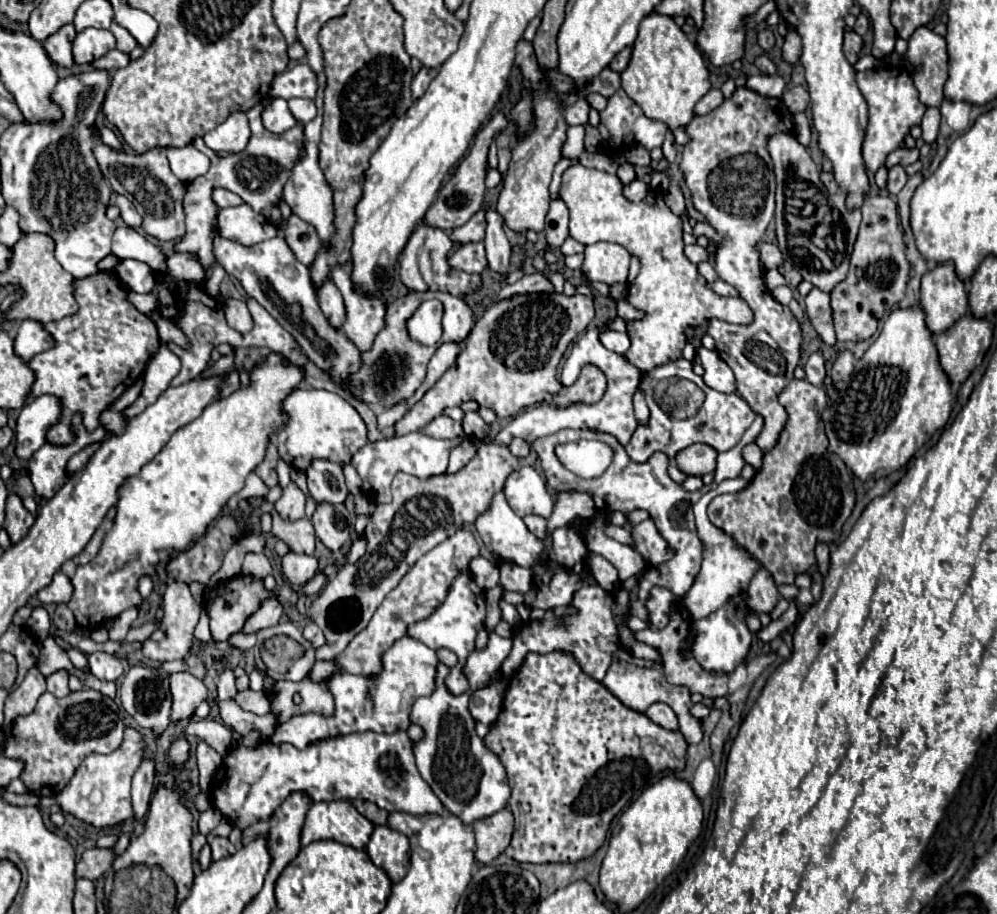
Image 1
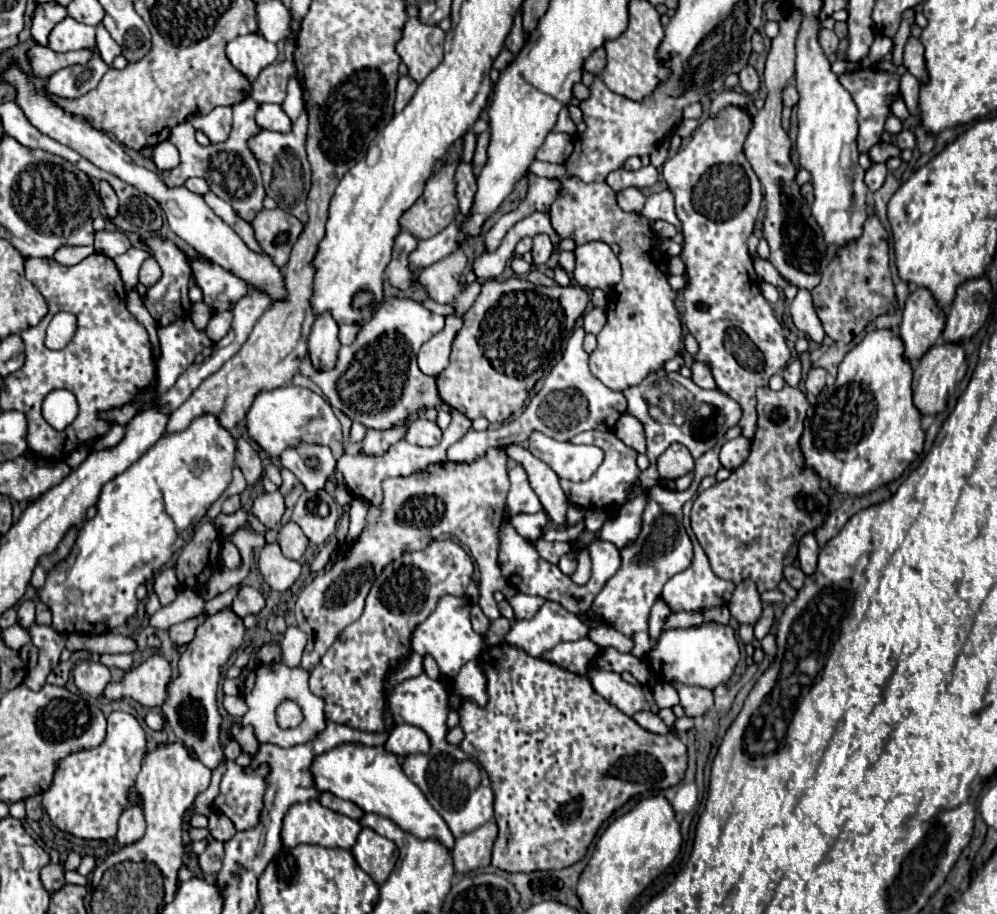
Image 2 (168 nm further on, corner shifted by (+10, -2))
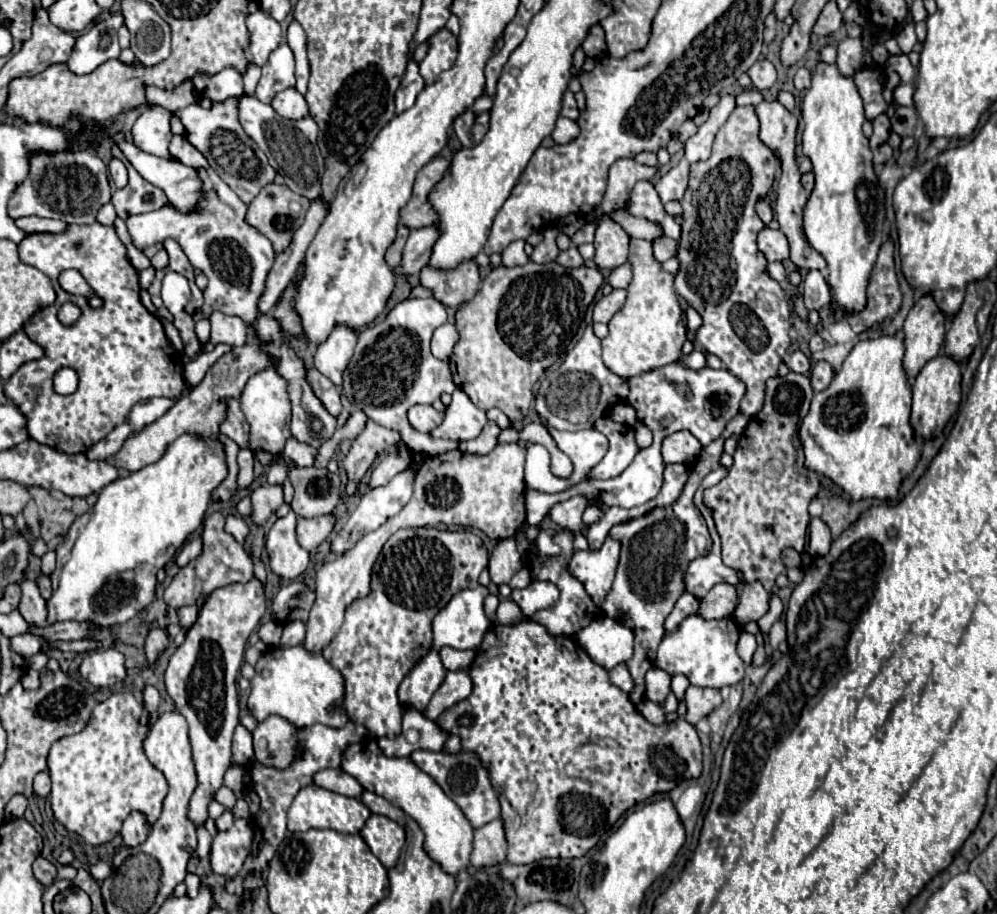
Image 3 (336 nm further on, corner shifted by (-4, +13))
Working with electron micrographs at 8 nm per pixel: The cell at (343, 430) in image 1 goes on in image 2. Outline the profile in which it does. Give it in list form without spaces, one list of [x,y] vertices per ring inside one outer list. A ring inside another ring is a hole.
[[[281,386],[275,390],[263,390],[255,396],[251,408],[247,410],[245,416],[245,426],[249,438],[265,450],[271,458],[279,458],[281,452],[289,446],[297,446],[299,442],[309,442],[309,444],[325,444],[333,450],[335,458],[343,456],[343,446],[341,446],[341,424],[335,418],[329,402],[301,386]]]

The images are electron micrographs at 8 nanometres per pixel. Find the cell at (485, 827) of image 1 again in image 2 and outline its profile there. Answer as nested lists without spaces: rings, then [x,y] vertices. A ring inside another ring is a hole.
[[[495,820],[487,822],[485,826],[457,838],[453,848],[453,866],[455,872],[467,874],[477,868],[485,868],[491,864],[491,848],[497,838],[497,824]]]

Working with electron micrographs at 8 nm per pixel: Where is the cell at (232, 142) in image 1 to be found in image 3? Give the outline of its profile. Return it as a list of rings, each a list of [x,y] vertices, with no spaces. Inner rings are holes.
[[[223,69],[221,73],[207,77],[207,75],[197,75],[193,77],[193,85],[197,93],[205,95],[207,99],[219,103],[227,101],[235,95],[243,95],[243,79],[235,69]]]

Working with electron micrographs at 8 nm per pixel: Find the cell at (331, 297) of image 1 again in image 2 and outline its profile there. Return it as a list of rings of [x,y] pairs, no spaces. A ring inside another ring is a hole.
[[[329,314],[315,320],[309,336],[309,358],[315,370],[333,370],[341,346],[337,332],[337,322]]]

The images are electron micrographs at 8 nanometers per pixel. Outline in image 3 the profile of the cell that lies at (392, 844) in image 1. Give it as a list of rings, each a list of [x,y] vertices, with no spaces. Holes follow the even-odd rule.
[[[371,815],[361,829],[361,837],[373,851],[373,855],[387,867],[395,867],[401,849],[405,845],[405,829],[383,815]]]

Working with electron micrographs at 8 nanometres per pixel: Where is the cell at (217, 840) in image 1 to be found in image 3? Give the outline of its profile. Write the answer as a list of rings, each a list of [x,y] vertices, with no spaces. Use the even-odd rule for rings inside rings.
[[[235,819],[231,829],[217,833],[211,845],[211,869],[225,877],[235,877],[249,853],[253,839],[253,821]]]

